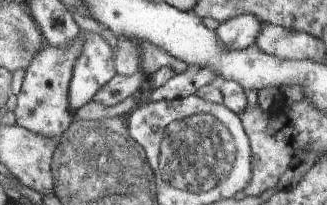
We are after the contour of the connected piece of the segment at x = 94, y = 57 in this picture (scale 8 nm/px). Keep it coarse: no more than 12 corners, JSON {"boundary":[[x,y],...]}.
{"boundary":[[84,32],[69,86],[69,111],[93,100],[116,74],[112,50]]}

